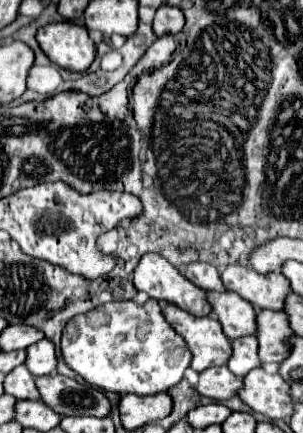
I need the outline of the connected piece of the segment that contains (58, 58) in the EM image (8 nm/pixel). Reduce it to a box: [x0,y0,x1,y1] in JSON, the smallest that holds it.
[36,23,96,71]

